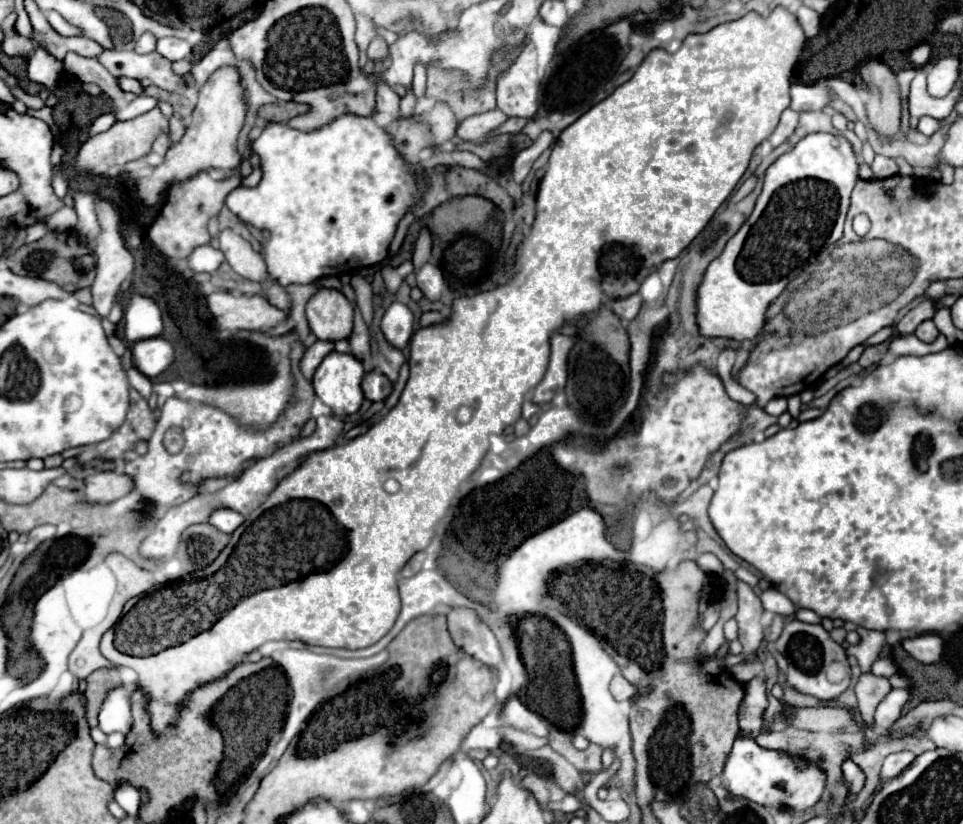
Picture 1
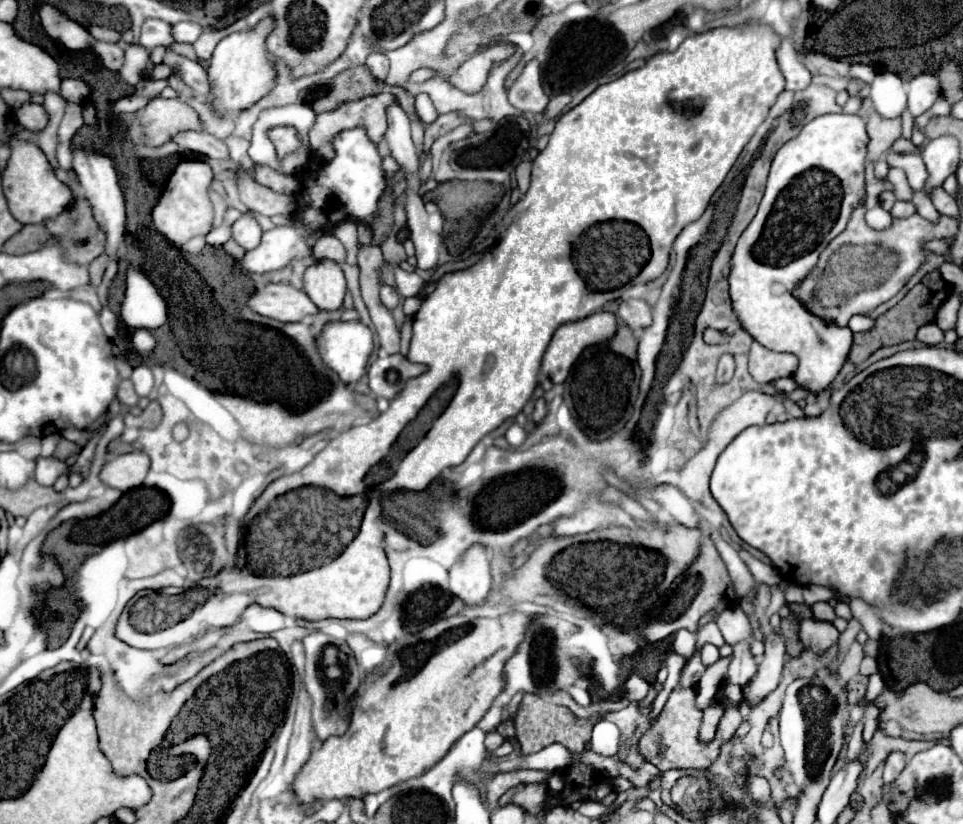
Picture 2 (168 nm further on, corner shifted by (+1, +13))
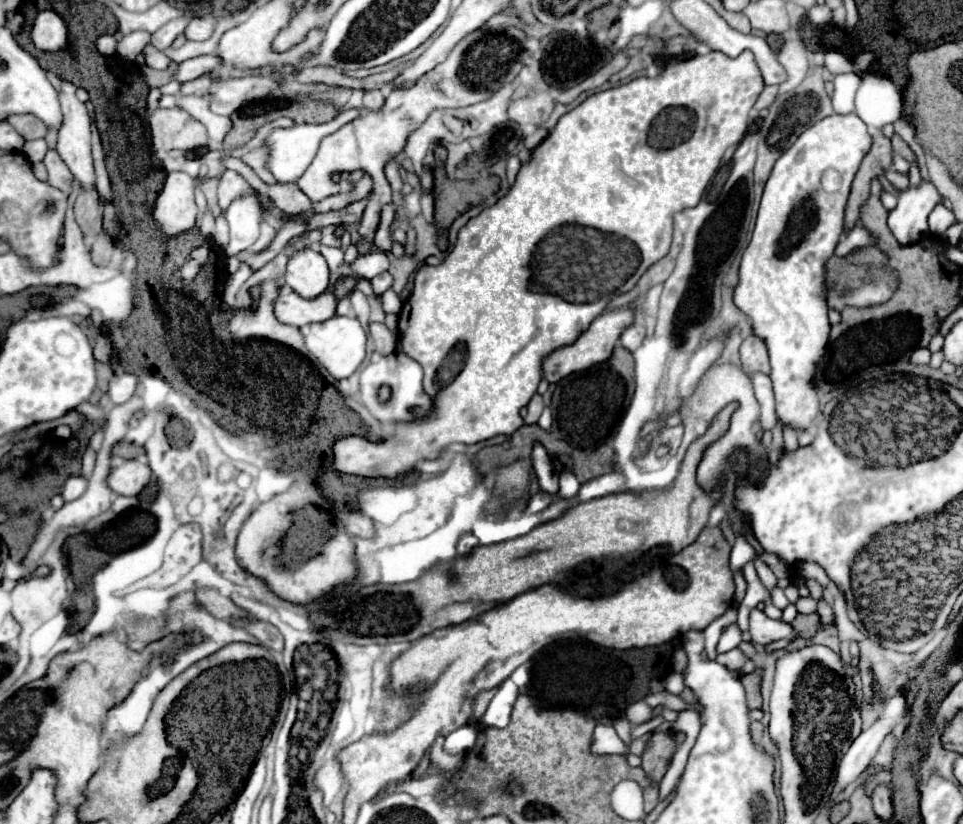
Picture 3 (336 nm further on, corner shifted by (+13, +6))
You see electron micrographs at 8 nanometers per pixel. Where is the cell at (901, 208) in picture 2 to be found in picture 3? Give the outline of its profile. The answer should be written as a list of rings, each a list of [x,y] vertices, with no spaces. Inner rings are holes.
[[[923,181],[921,187],[903,191],[899,205],[889,213],[887,225],[901,245],[917,243],[929,229],[927,217],[939,201],[939,193],[933,183]]]

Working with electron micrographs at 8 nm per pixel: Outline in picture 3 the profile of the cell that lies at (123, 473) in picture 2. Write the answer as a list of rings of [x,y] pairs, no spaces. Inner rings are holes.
[[[131,459],[125,461],[121,467],[115,467],[109,475],[109,487],[117,495],[133,497],[137,495],[151,479],[151,469],[145,459]]]

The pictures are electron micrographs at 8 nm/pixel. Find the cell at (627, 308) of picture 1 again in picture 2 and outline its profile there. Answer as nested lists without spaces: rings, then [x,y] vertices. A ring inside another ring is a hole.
[[[637,298],[621,300],[617,316],[619,316],[619,320],[623,320],[635,332],[651,324],[651,308],[649,308],[649,304],[645,300],[637,300]]]

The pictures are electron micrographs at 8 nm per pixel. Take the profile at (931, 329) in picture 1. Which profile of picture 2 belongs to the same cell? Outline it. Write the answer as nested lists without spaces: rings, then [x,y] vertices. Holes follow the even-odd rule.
[[[935,322],[923,324],[923,328],[919,328],[919,332],[917,332],[917,340],[923,344],[929,344],[929,346],[941,344],[943,342],[943,330]]]

